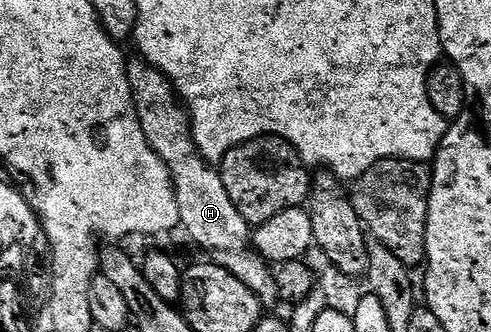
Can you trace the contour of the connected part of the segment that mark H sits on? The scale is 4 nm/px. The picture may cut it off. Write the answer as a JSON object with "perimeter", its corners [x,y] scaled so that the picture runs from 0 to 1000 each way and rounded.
{"perimeter":[[[289,172],[261,175],[259,229],[263,232],[263,268],[271,280],[271,316],[279,328],[279,352],[287,364],[287,389],[308,431],[308,446],[330,473],[336,497],[348,512],[348,542],[360,581],[360,630],[371,693],[381,693],[383,714],[401,741],[430,756],[428,777],[436,789],[448,792],[458,810],[466,810],[466,822],[475,822],[475,834],[483,834],[483,846],[499,846],[499,858],[507,858],[507,870],[515,870],[515,883],[523,883],[538,928],[552,931],[558,913],[570,910],[554,807],[511,741],[513,675],[503,672],[499,654],[491,654],[491,642],[483,642],[483,617],[475,617],[475,593],[466,593],[466,581],[458,569],[458,545],[446,527],[446,503],[424,491],[420,473],[401,449],[389,398],[389,352],[381,343],[381,325],[373,319],[356,262],[348,253],[346,238],[336,232],[336,220],[322,214],[310,190]]]}

